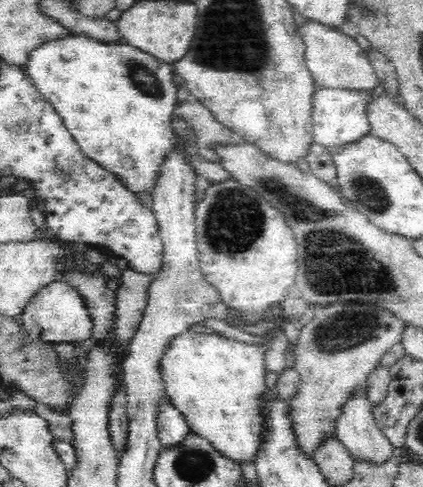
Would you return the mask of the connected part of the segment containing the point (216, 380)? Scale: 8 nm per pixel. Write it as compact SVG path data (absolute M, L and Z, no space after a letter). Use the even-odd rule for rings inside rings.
M188 331L174 340L162 363L167 398L183 416L190 432L208 441L222 457L242 466L255 464L269 433L270 402L266 386L264 355L269 345L248 345L214 334L196 334Z

